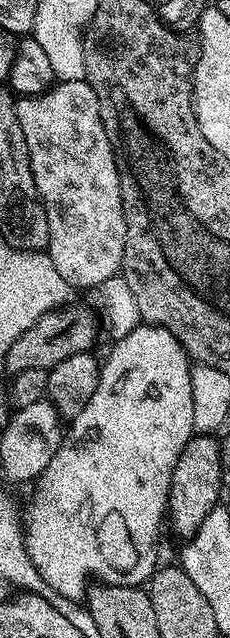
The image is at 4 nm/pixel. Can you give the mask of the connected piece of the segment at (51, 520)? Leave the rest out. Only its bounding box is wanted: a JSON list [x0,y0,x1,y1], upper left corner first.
[21,323,196,602]

